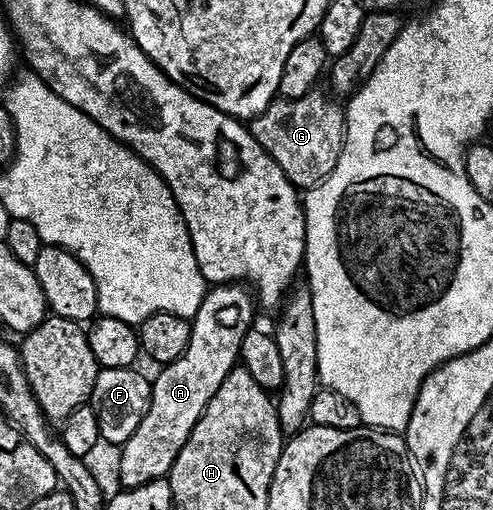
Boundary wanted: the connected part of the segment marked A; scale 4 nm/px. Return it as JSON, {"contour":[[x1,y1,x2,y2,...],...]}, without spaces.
{"contour":[[236,282,209,287,204,293,203,302,190,318,192,329,186,350,174,358,174,362,163,365,156,380,154,376,150,406,142,422,138,422,138,430,134,430,119,449,121,489,136,488,139,484,167,477,174,466,174,458,178,458,178,450,186,446,186,438,190,438,210,398,214,398,218,386,222,386,224,379,237,367,242,338,246,338,254,324,252,304,254,308,249,289]]}

